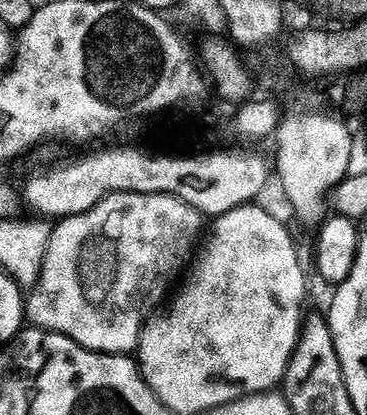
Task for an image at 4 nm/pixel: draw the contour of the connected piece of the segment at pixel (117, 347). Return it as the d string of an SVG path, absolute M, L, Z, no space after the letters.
M113 194L101 200L95 207L84 214L62 219L52 229L48 240L46 258L44 266L42 266L39 283L40 290L42 289L44 292L39 292L40 290L32 291L24 303L24 315L27 317L28 323L36 329L45 330L53 334L63 334L69 340L73 340L90 350L95 350L99 354L130 355L139 345L139 333L146 326L147 319L152 317L164 305L163 297L167 293L169 293L168 295L172 293L173 287L180 281L181 275L192 265L193 259L197 254L197 247L201 242L201 235L204 233L203 222L205 223L204 215L194 210L189 204L185 204L168 194Z

